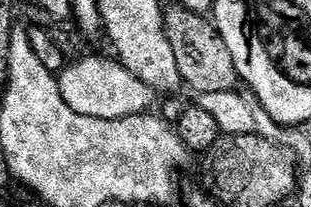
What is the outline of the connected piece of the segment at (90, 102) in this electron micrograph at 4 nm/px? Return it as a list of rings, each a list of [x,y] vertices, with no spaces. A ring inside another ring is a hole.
[[[84,55],[74,62],[68,63],[58,73],[59,93],[69,106],[69,110],[77,110],[77,114],[85,114],[85,118],[101,118],[102,120],[120,120],[130,116],[142,116],[157,100],[157,94],[137,74],[129,74],[118,59],[107,56]]]

